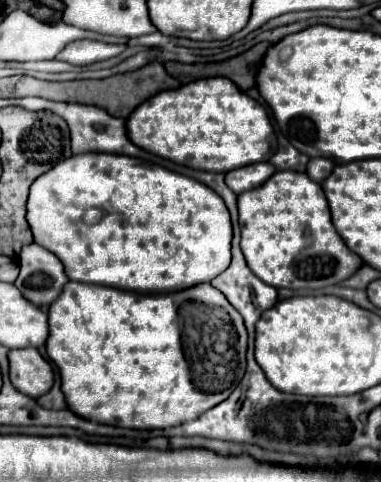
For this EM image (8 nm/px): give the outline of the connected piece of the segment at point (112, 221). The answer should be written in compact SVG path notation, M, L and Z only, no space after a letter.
M81 153L81 155L71 155L69 159L57 163L53 169L49 169L47 173L39 175L33 181L29 201L27 201L27 221L31 225L33 239L59 257L71 281L109 285L109 287L129 289L129 291L139 291L139 293L167 293L167 291L181 291L199 283L209 283L219 273L223 273L231 263L233 233L231 233L231 219L227 213L227 207L223 205L223 199L217 193L211 193L207 185L199 185L195 179L187 175L169 171L151 161L139 161L139 157L123 157L123 155L113 155L113 153Z

